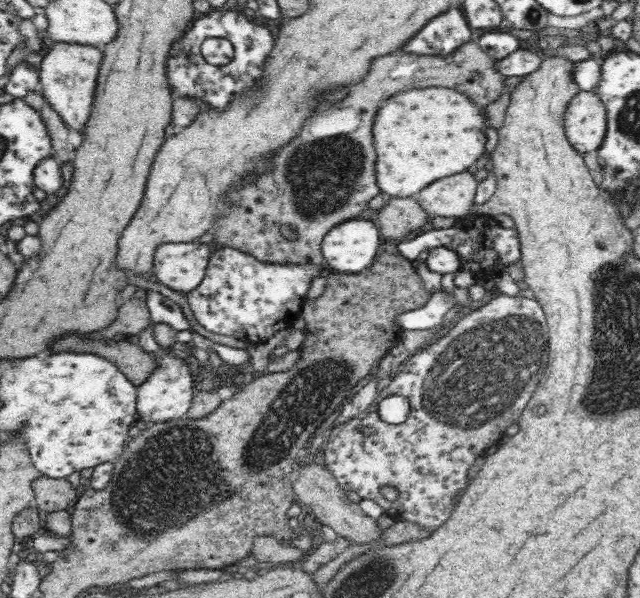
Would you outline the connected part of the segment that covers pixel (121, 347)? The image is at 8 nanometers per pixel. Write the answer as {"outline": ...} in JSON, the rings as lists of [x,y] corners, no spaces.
{"outline":[[[72,334],[56,340],[50,348],[54,353],[75,352],[92,353],[106,357],[116,365],[120,372],[124,373],[136,386],[146,382],[146,379],[158,366],[156,355],[146,352],[140,345],[128,341],[124,337],[117,342],[114,339],[102,341],[102,339],[86,339],[82,334]]]}

